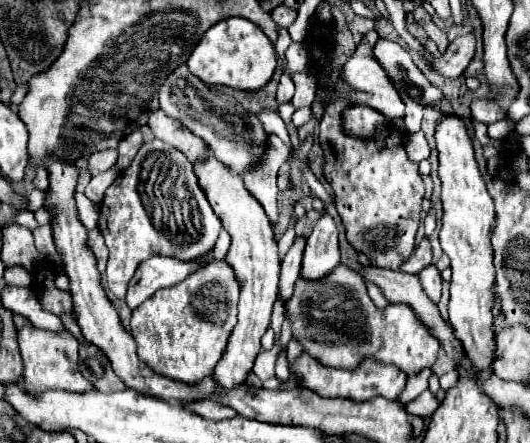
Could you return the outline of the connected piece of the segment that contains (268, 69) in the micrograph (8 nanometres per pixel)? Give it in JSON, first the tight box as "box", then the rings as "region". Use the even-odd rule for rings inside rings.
{"box":[187,18,277,92],"region":[[[225,18],[223,22],[211,26],[207,34],[203,34],[191,58],[187,60],[187,66],[199,80],[207,84],[255,92],[267,86],[271,80],[277,68],[277,56],[271,40],[253,22],[247,22],[245,18]]]}

